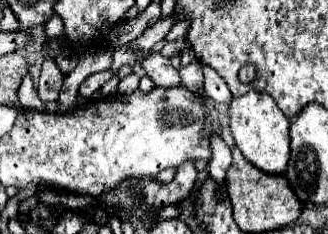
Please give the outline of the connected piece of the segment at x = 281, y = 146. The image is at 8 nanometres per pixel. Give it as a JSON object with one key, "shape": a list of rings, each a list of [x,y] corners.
{"shape":[[[249,90],[229,104],[229,126],[241,154],[267,174],[283,174],[289,160],[289,118],[281,114],[269,94]]]}

